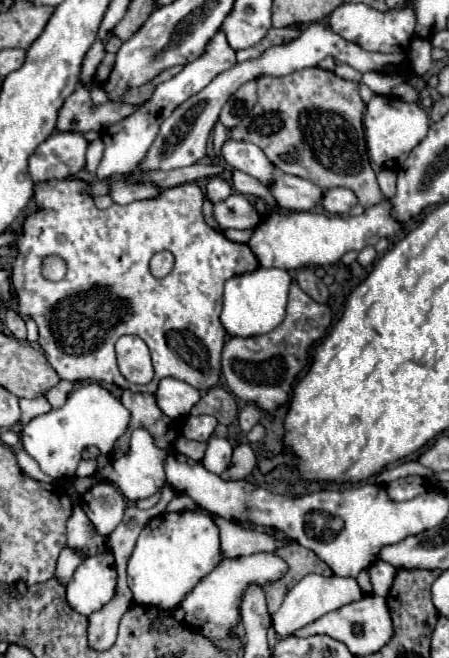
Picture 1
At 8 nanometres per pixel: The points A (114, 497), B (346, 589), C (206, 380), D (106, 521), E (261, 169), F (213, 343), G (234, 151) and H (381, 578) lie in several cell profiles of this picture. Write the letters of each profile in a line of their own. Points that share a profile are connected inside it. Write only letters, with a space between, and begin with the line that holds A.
A D
B
C F
E G
H

